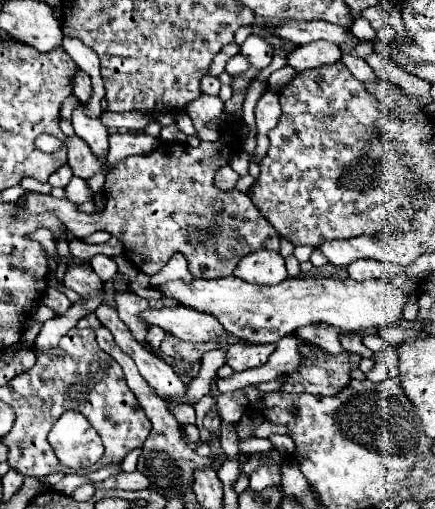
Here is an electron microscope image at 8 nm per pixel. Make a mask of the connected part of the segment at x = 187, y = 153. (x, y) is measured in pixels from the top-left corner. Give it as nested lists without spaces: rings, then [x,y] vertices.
[[[231,124],[225,132],[221,130],[219,140],[201,142],[197,148],[185,142],[161,142],[151,154],[125,158],[107,174],[103,188],[107,204],[101,214],[79,212],[67,200],[39,194],[27,196],[27,212],[49,206],[77,238],[87,238],[95,230],[111,232],[123,242],[125,256],[149,276],[157,274],[177,252],[185,256],[195,278],[231,276],[239,258],[257,250],[279,252],[281,240],[247,194],[223,192],[213,182],[217,170],[231,162],[235,148],[227,148],[227,144],[235,144],[235,140],[237,134]]]

